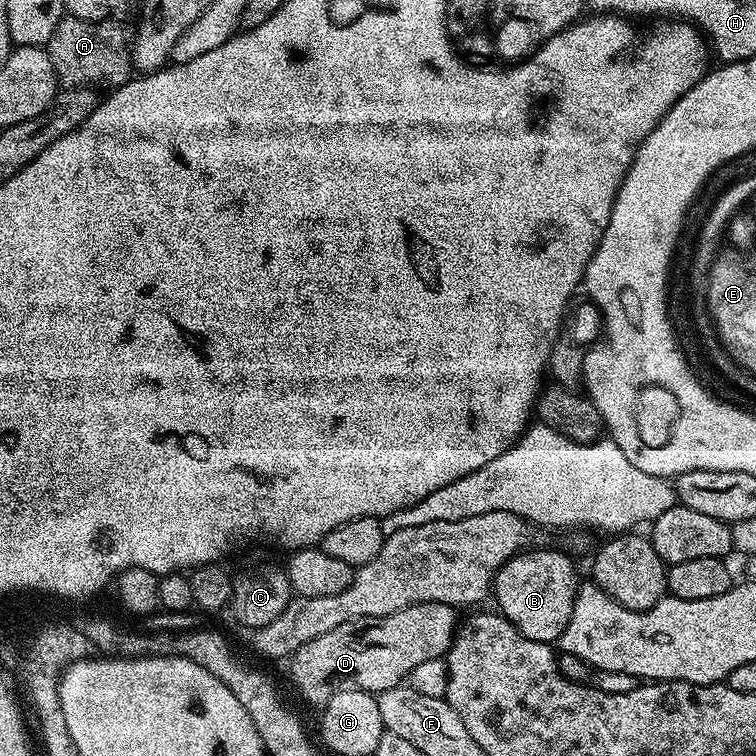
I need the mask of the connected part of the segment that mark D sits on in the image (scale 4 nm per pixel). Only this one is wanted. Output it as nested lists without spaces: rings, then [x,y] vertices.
[[[415,604],[406,610],[398,610],[394,614],[386,614],[378,618],[358,618],[350,622],[342,622],[342,626],[334,626],[322,638],[314,638],[314,642],[306,642],[291,657],[292,680],[300,691],[300,696],[308,704],[323,706],[334,694],[346,690],[358,690],[379,694],[403,685],[411,677],[413,670],[422,666],[422,662],[439,660],[447,653],[456,636],[458,619],[457,609],[450,604]]]

